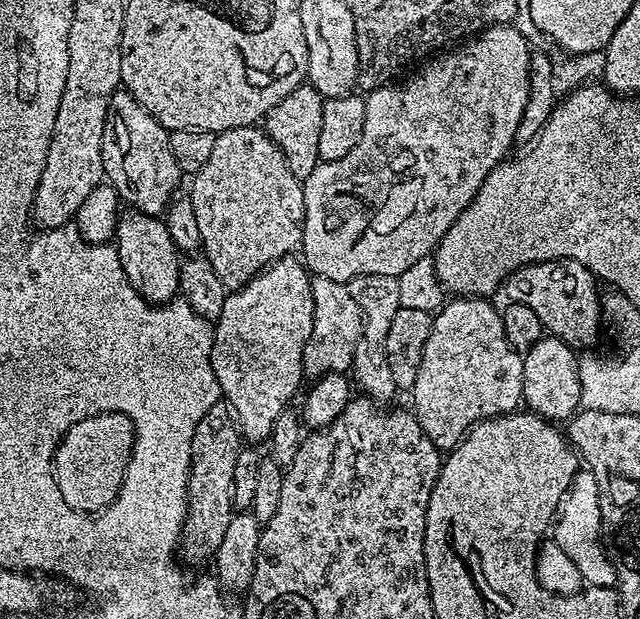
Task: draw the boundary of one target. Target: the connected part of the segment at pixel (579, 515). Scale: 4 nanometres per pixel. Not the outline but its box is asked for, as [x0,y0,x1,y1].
[551,469,617,589]

